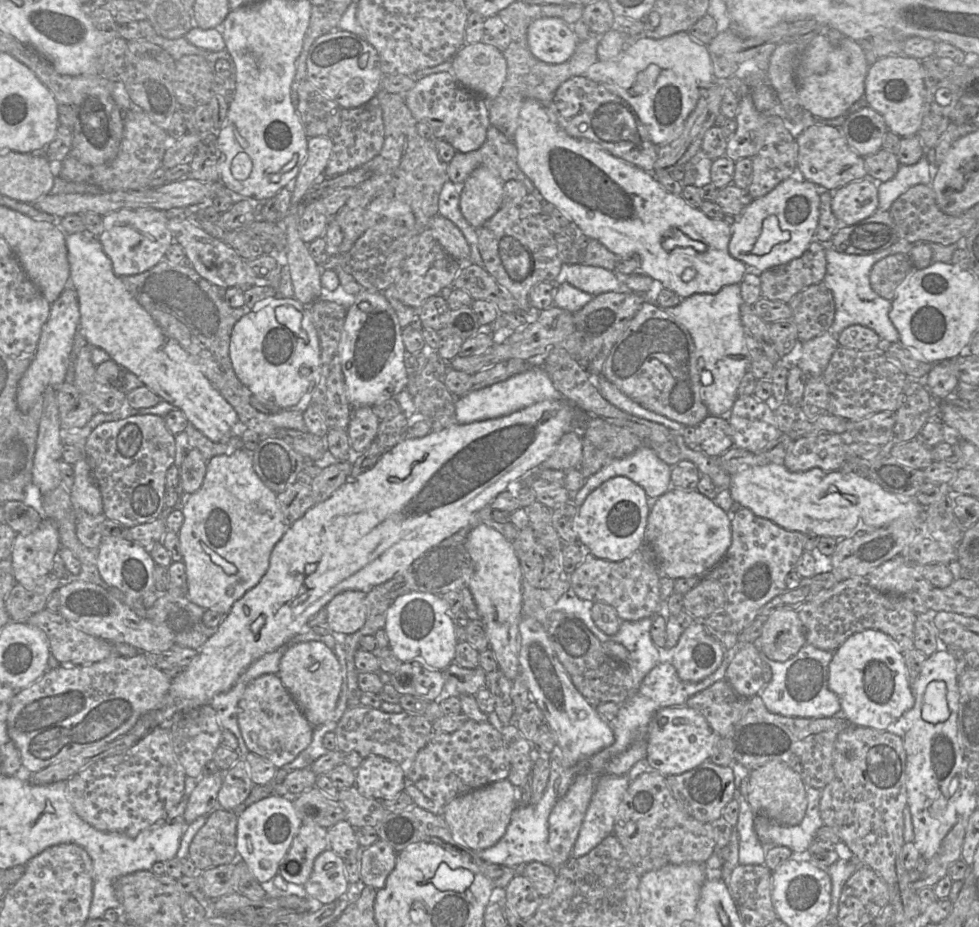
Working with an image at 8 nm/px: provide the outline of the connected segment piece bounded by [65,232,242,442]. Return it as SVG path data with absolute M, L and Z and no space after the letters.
M79 233L66 234L67 257L70 265L71 287L76 291L79 302L79 331L93 347L106 351L111 360L124 370L135 374L140 381L158 395L180 410L197 430L212 442L225 442L242 427L234 408L225 400L220 392L195 364L191 356L173 338L167 337L152 319L150 314L138 303L126 289L121 277L112 268L112 262L105 254L99 237L87 239Z

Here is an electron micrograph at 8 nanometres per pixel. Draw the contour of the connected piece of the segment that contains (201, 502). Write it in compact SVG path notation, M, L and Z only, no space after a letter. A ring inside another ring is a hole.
M245 448L236 450L231 454L223 454L212 457L206 465L206 474L202 486L196 492L189 495L182 495L180 497L180 505L177 508L181 508L181 511L184 515L184 522L177 533L181 551L183 555L183 562L186 566L186 575L188 581L188 594L187 597L189 600L206 610L213 610L224 615L227 615L233 604L241 599L247 591L254 588L263 576L268 571L270 565L271 553L275 545L280 541L280 539L285 534L289 526L286 525L284 521L284 516L280 508L277 493L271 490L257 475L254 466L253 466L253 456L252 451L249 451Z

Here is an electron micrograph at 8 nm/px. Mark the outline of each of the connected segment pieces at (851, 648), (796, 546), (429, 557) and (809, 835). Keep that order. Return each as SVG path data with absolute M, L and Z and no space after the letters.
M875 629L851 635L833 652L828 687L838 697L843 717L855 726L886 730L914 705L903 653L890 636Z
M741 507L731 519L732 542L723 559L706 577L717 580L723 587L727 602L725 614L740 633L758 616L760 609L774 597L783 593L788 574L805 551L806 535L787 531L774 522L756 516L750 509Z
M491 505L479 510L472 515L466 527L426 551L419 558L414 560L408 568L396 574L389 581L376 586L369 591L366 596L367 619L360 630L352 634L333 631L333 637L336 642L342 645L342 650L345 653L346 659L347 703L345 711L347 708L353 708L361 705L360 698L362 691L358 685L358 671L355 667L355 653L359 648L359 641L361 638L366 635L374 636L378 630L384 629L387 611L395 599L401 595L410 592L424 592L442 597L447 592L460 591L463 588L468 588L473 573L473 563L465 548L468 535L473 529L481 524L487 525L503 535L503 524L496 522L492 518L492 510Z
M806 786L806 796L807 808L799 824L785 826L773 823L769 829L769 839L773 845L786 846L793 852L804 852L816 839L817 830L824 825L819 810L821 790Z

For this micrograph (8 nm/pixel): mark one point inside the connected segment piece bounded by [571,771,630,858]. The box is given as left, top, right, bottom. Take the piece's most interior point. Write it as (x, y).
(598, 823)

